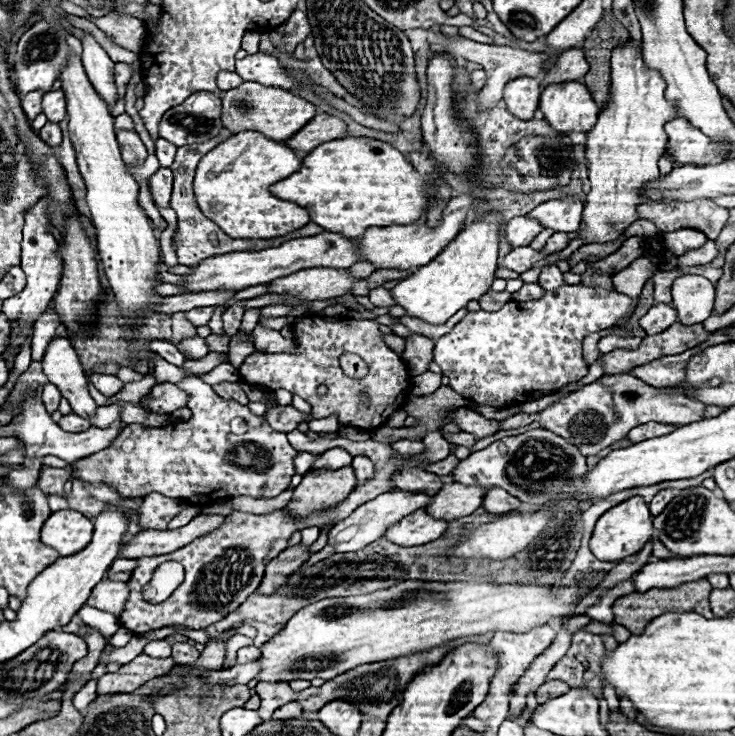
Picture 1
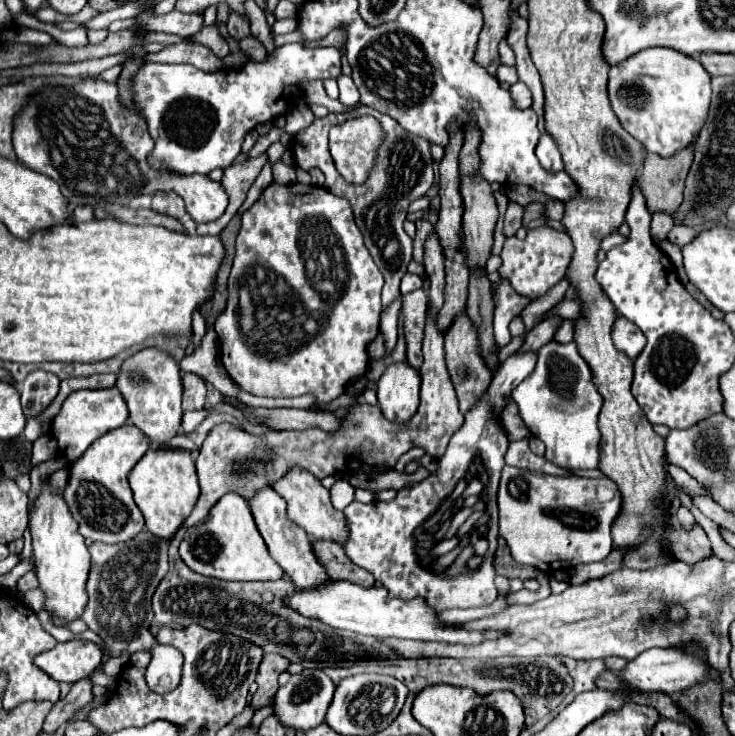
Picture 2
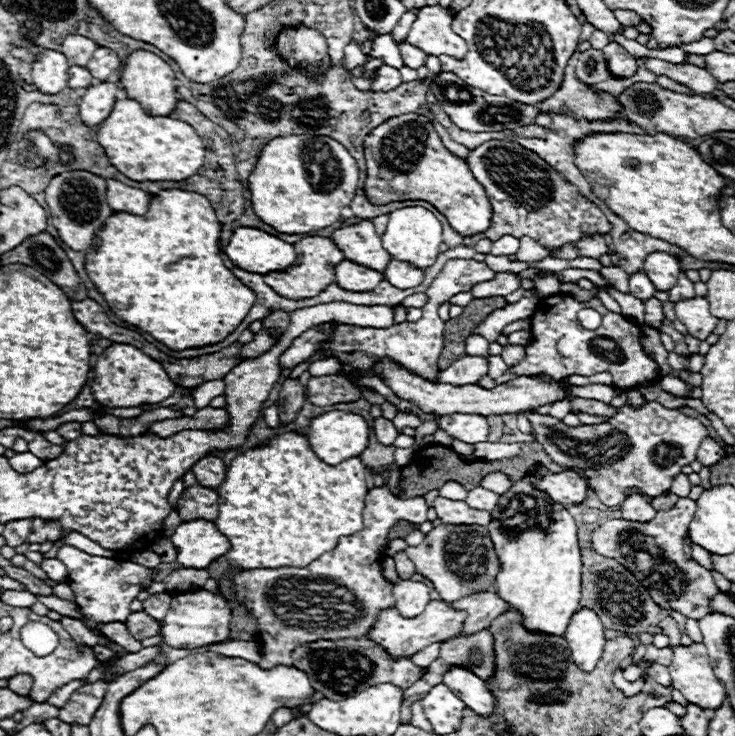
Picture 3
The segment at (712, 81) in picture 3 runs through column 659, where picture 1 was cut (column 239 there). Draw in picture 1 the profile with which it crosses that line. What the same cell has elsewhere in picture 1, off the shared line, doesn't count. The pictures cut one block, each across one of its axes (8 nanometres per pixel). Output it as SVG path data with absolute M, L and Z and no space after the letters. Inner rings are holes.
M266 52L248 54L242 60L236 60L236 72L242 80L260 82L264 86L284 86L294 88L296 80L280 66L280 60Z

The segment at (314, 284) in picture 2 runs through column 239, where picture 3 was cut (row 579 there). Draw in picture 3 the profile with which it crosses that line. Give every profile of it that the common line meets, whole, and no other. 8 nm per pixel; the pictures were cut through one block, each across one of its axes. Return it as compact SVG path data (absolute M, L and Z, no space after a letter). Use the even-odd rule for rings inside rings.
M384 486L372 488L366 494L364 530L350 538L342 538L330 554L324 554L306 568L244 570L234 576L238 598L248 604L260 626L262 660L258 666L262 668L270 660L276 662L276 658L288 656L288 650L292 652L294 646L310 644L318 638L338 640L366 636L378 612L394 606L392 584L382 576L380 548L386 544L388 532L398 520L422 524L426 522L427 511L422 496L398 500ZM280 634L284 634L284 646Z

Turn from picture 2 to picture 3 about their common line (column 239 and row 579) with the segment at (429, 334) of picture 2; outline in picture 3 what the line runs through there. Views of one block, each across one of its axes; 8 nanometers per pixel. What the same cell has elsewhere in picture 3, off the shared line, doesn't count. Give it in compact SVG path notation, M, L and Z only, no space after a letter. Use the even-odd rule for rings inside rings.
M466 524L436 526L434 530L430 530L426 534L426 538L420 546L408 546L406 554L412 558L416 572L434 584L434 588L438 590L438 594L444 602L454 602L454 600L460 600L464 596L470 596L470 594L482 592L482 590L494 590L494 578L498 574L498 556L494 552L494 544L490 540L490 534L484 526L478 526L478 524L472 524L472 526L466 526Z

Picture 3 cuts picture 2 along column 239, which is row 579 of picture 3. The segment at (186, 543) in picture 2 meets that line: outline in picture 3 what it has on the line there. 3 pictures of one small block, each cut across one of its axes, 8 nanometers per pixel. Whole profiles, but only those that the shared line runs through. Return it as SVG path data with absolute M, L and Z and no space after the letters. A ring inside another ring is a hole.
M544 468L502 494L498 506L490 512L492 522L486 528L500 558L496 594L510 604L510 610L522 614L522 624L528 632L564 636L572 614L580 610L582 560L576 538L578 526L562 504L532 488L532 478L542 474L546 474Z

